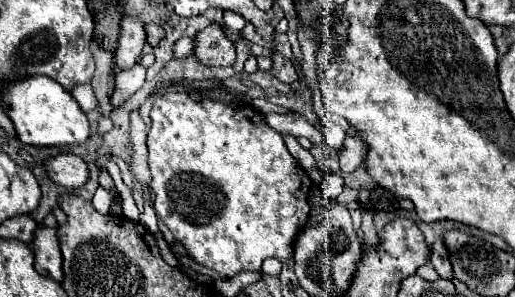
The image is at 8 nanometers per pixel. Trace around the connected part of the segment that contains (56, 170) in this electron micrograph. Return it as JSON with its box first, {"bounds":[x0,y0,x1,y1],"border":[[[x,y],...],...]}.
{"bounds":[45,153,89,189],"border":[[[63,153],[57,155],[53,159],[49,159],[45,163],[45,169],[49,173],[49,177],[67,187],[67,189],[77,189],[77,187],[85,187],[85,183],[89,181],[89,167],[87,163],[71,153]]]}

